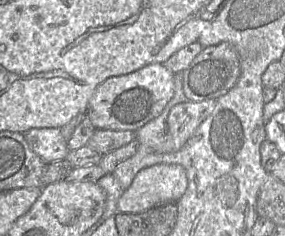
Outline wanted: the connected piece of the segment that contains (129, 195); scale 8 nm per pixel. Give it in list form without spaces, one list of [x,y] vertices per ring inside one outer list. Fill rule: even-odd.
[[[156,164],[141,169],[121,195],[119,213],[142,213],[153,207],[177,202],[185,193],[188,179],[178,164]]]

